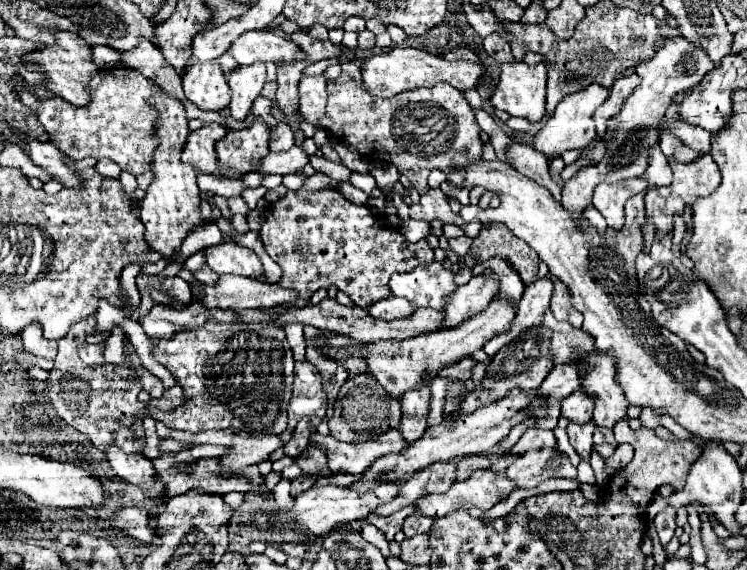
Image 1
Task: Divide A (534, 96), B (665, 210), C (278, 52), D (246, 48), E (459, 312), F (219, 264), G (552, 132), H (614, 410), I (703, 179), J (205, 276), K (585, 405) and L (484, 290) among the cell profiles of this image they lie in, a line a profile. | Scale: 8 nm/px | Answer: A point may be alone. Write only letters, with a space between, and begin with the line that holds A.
A
B I
C D
E L
F
G
H
J
K

